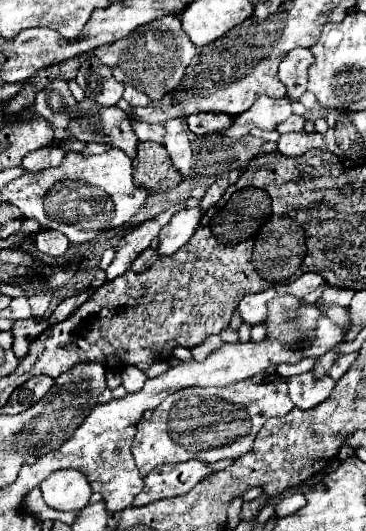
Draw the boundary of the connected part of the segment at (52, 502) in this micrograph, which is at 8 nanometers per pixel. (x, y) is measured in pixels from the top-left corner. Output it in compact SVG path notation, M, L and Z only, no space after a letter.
M75 469L55 471L39 487L43 491L45 503L57 511L79 513L83 507L87 507L91 497L87 477Z

